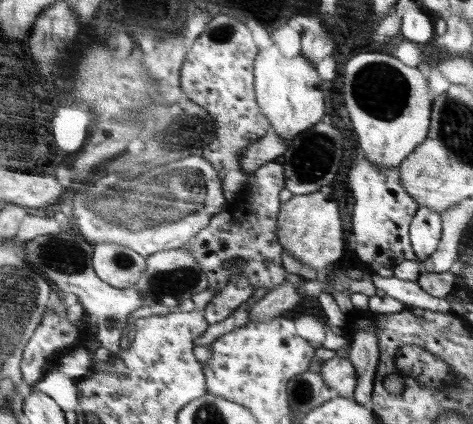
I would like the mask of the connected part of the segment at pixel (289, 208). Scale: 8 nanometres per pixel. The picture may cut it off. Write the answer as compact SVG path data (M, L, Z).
M321 191L293 195L278 214L278 241L296 260L314 270L336 262L344 254L344 228L337 198Z

